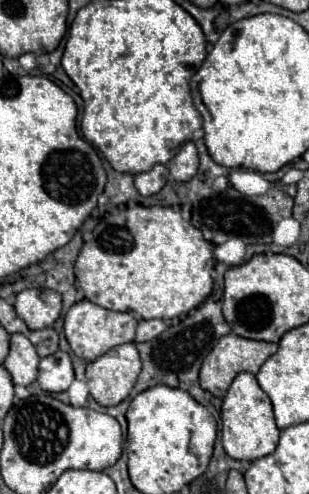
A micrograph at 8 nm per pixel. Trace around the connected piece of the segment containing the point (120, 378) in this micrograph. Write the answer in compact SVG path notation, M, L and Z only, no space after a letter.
M121 344L87 364L87 386L101 406L117 406L129 396L139 372L141 360L135 344Z

